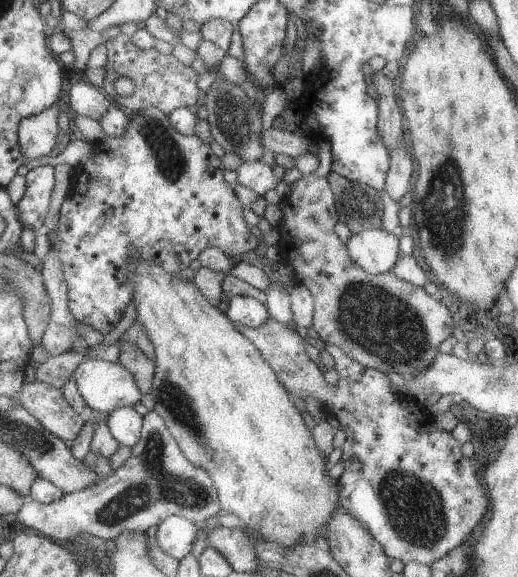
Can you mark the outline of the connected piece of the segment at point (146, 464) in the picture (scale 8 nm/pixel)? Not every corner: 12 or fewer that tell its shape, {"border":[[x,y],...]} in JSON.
{"border":[[155,410],[105,478],[16,520],[68,544],[223,513]]}

